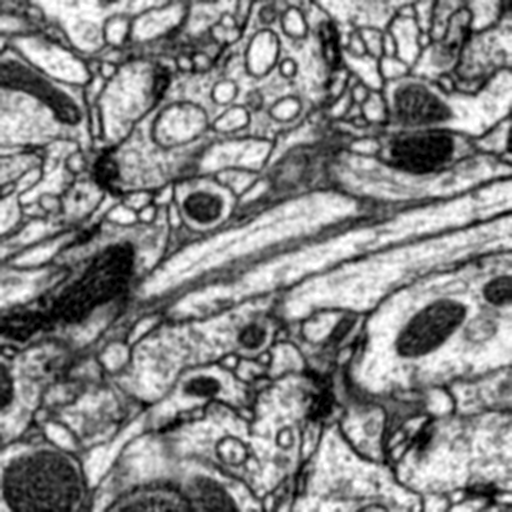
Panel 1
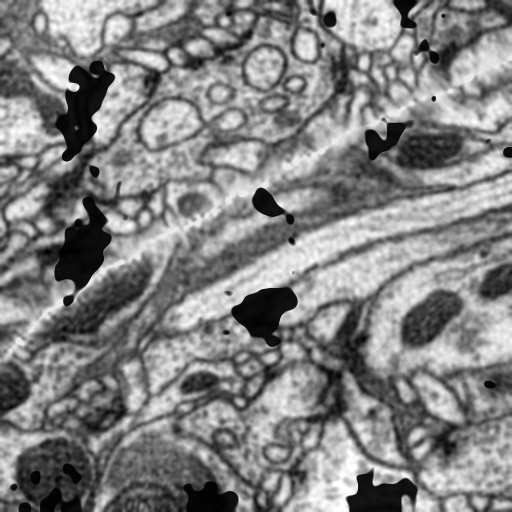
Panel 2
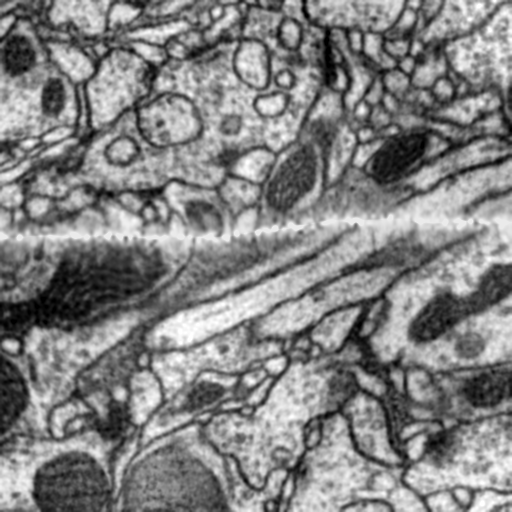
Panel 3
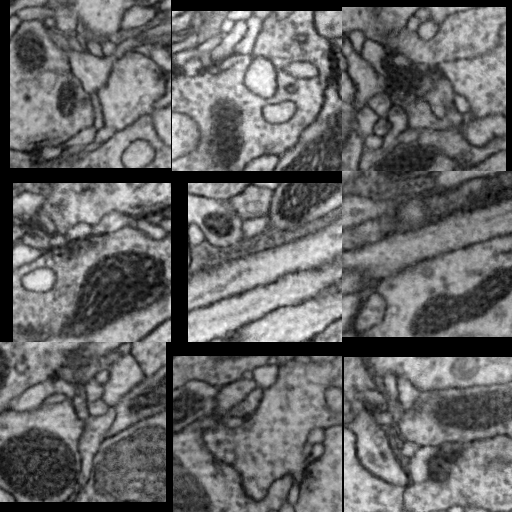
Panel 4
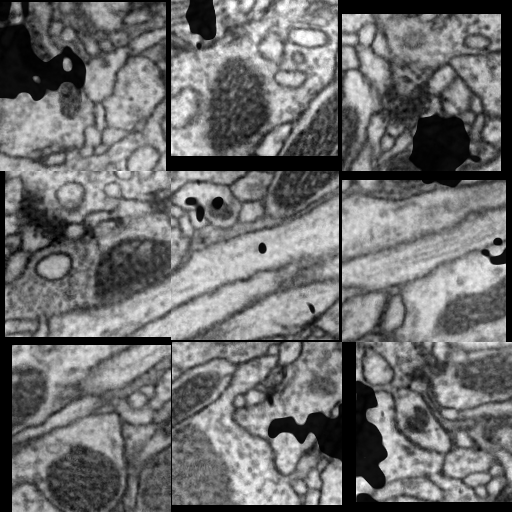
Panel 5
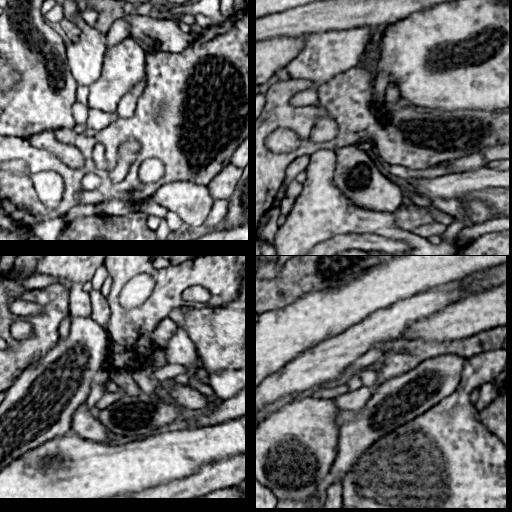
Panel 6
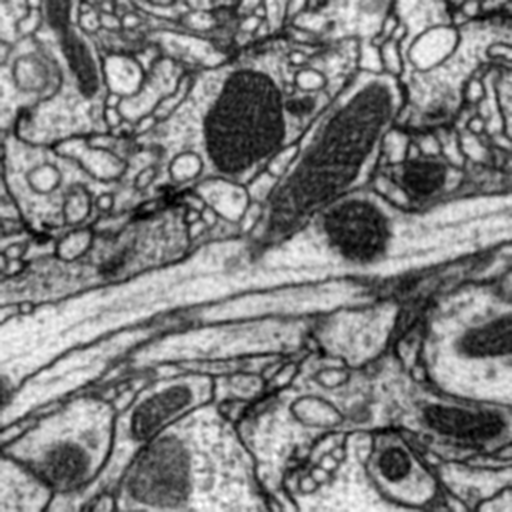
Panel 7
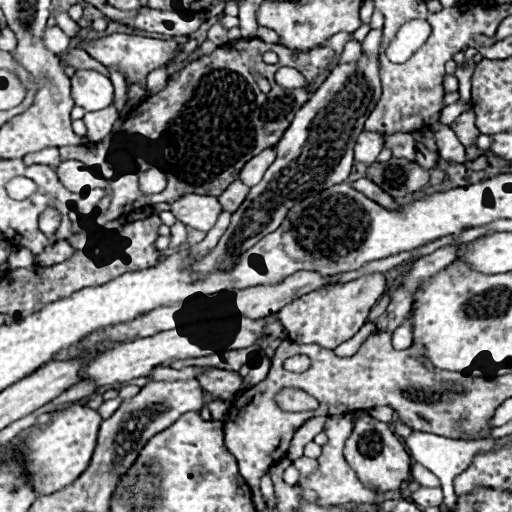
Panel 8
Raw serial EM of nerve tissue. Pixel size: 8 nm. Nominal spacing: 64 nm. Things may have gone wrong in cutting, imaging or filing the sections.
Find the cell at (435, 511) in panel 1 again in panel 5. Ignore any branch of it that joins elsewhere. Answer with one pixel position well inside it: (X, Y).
(474, 480)

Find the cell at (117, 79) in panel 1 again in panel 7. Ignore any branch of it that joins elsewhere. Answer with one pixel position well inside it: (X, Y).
(167, 74)

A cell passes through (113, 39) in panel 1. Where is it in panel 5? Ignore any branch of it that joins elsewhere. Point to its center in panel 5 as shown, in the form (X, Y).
(138, 16)

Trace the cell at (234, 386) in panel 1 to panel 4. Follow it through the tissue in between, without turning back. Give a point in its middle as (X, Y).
(184, 406)

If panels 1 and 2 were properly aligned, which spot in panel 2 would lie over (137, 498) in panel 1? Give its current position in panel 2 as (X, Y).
(136, 483)

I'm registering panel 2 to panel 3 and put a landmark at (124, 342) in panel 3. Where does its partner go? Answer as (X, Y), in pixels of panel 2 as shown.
(124, 343)

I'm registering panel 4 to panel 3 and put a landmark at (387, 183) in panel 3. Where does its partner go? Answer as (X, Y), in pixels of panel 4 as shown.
(401, 176)

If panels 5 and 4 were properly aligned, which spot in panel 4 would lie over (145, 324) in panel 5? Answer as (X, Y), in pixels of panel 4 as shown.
(129, 340)

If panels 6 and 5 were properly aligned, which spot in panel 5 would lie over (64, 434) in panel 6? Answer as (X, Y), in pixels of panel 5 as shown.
(351, 188)

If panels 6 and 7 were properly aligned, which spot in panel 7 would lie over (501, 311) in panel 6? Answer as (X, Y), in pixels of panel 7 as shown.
(266, 339)

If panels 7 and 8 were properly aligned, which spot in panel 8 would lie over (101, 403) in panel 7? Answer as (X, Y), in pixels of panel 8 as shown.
(82, 412)

